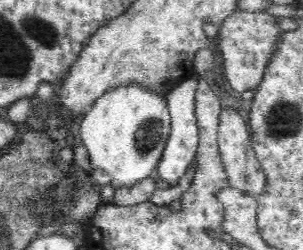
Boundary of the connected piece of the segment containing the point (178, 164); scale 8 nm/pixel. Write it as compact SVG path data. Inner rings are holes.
M194 74L191 78L182 82L182 84L173 87L164 96L171 116L171 131L167 144L162 154L162 159L157 166L158 176L168 182L170 187L176 186L178 180L184 176L186 169L195 160L197 149L199 146L199 132L197 127L197 119L195 118L195 92L198 78L202 75Z

